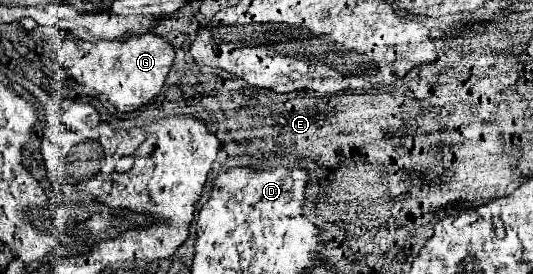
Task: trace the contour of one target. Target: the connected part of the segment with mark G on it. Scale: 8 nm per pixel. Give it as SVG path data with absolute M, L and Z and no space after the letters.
M67 33L55 55L59 57L57 63L63 65L75 81L93 87L97 93L105 93L109 103L117 111L131 113L141 105L149 103L151 99L155 99L155 95L159 95L165 77L169 73L169 67L173 63L175 49L165 37L155 33L143 33L143 35L127 33L125 39L97 41L97 43L73 39L71 33Z

